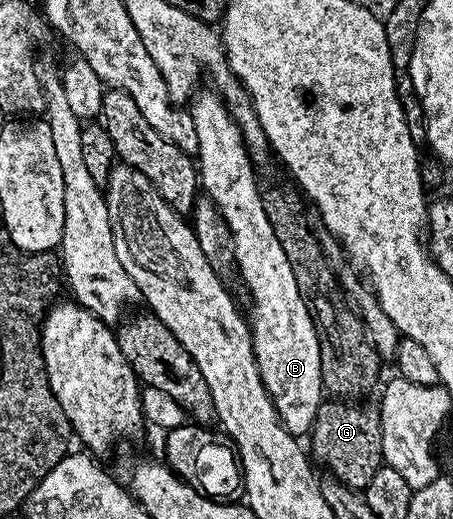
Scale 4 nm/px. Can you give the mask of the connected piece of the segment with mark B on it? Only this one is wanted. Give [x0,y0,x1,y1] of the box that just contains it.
[189,91,325,438]

